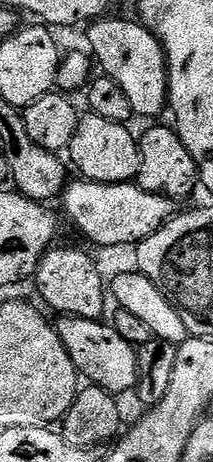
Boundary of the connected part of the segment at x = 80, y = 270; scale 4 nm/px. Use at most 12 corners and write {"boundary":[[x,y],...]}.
{"boundary":[[51,247],[34,270],[55,314],[103,320],[109,292],[83,248]]}

